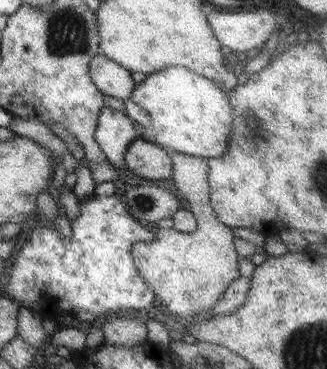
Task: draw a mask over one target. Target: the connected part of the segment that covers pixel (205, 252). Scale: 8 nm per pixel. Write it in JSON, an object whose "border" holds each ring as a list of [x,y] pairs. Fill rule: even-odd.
{"border":[[[169,150],[173,163],[173,184],[176,192],[189,204],[188,209],[195,215],[197,228],[190,233],[177,232],[174,228],[158,228],[153,240],[149,243],[140,241],[132,246],[131,254],[139,269],[140,275],[147,281],[148,287],[162,299],[169,314],[180,318],[207,316],[216,302],[229,288],[230,282],[241,276],[239,270],[239,255],[235,250],[231,228],[218,221],[211,206],[209,186],[209,158],[189,156],[176,150]]]}

